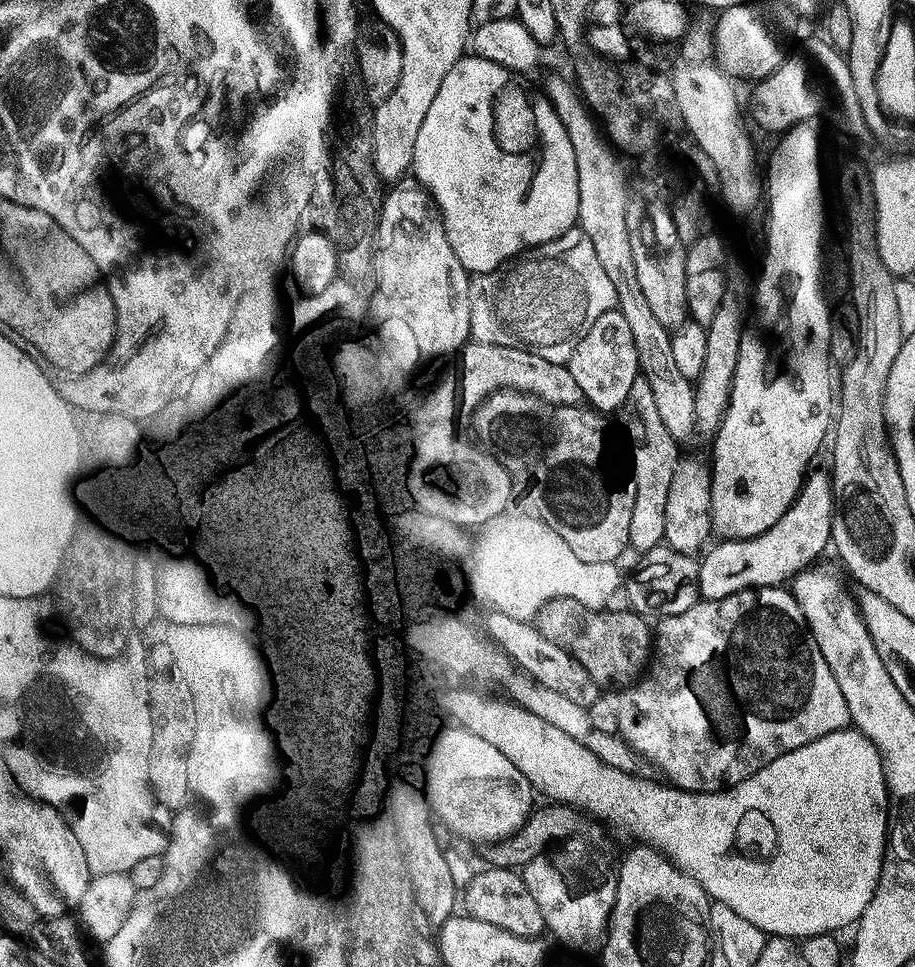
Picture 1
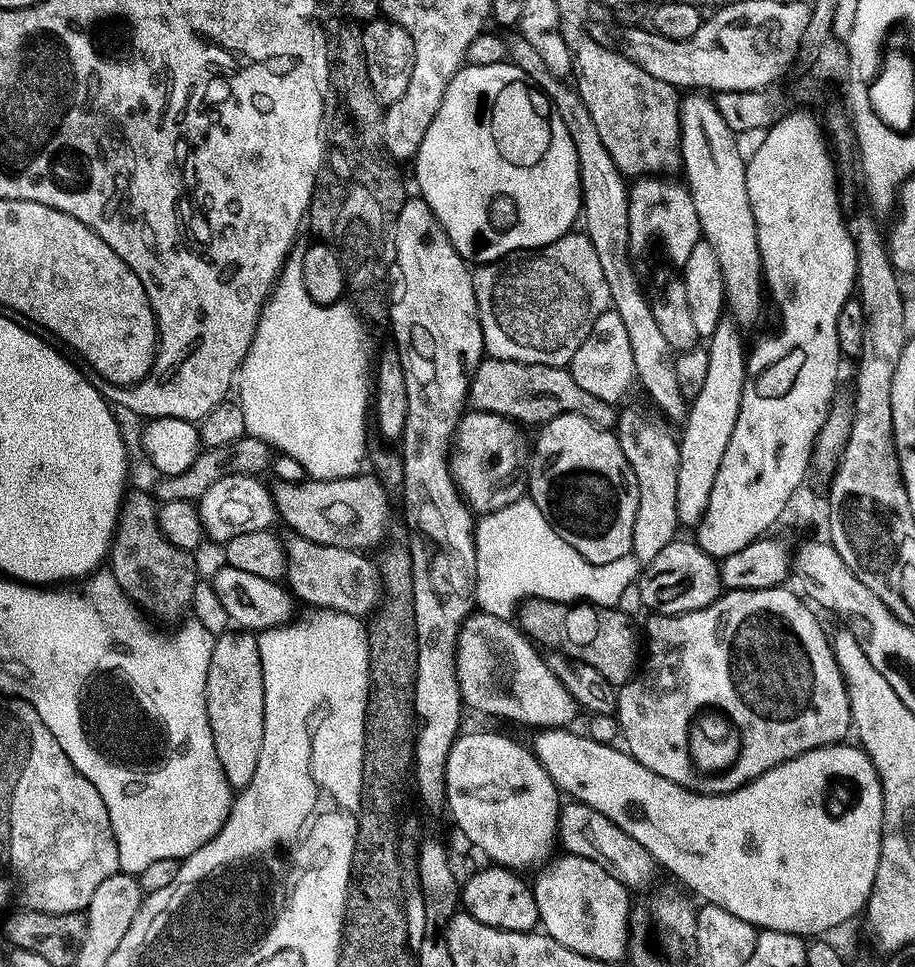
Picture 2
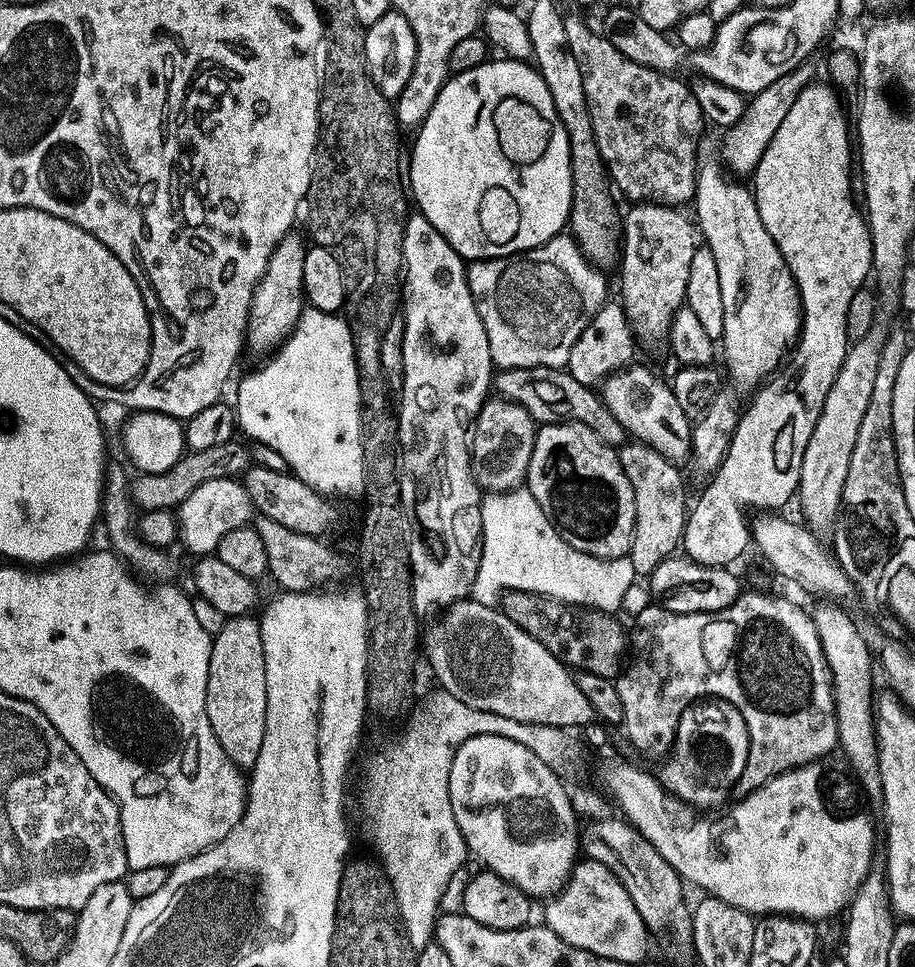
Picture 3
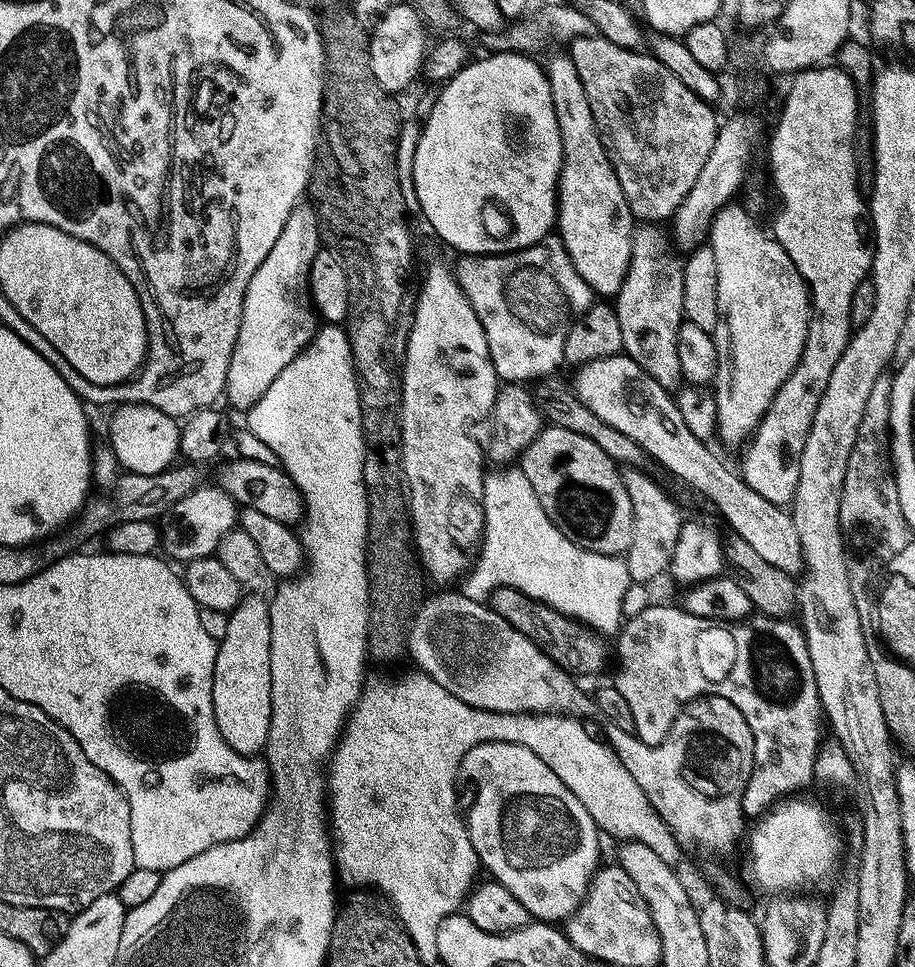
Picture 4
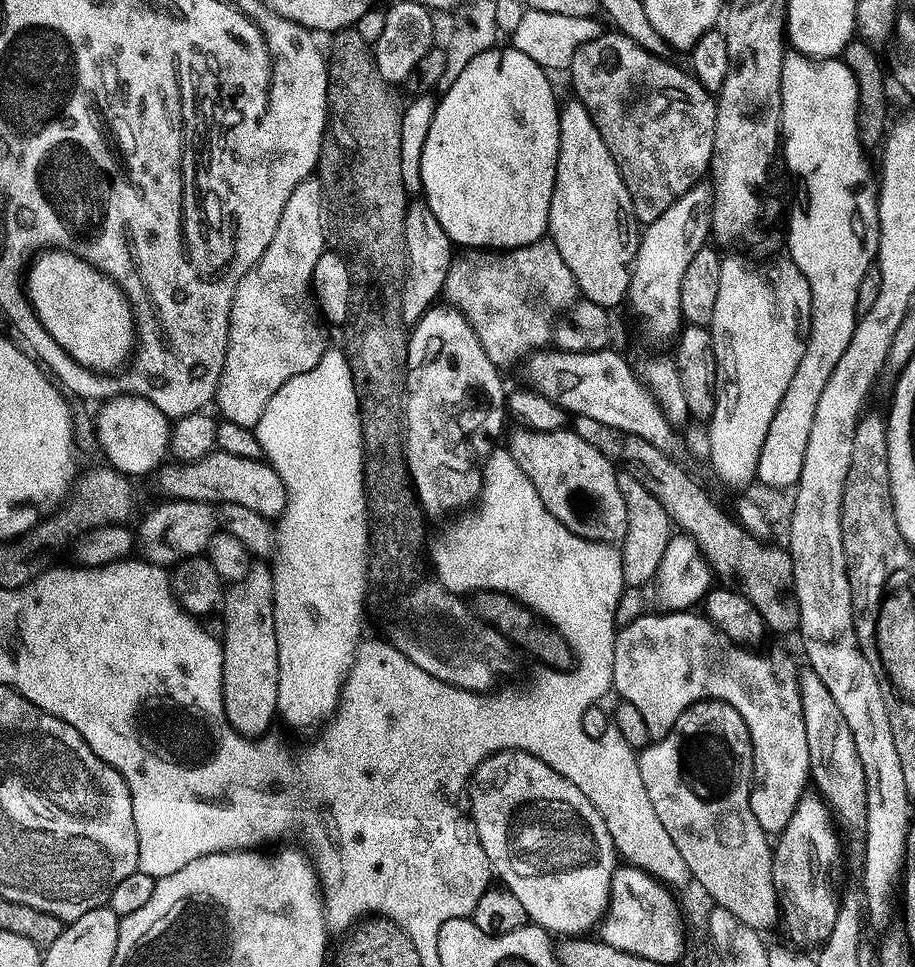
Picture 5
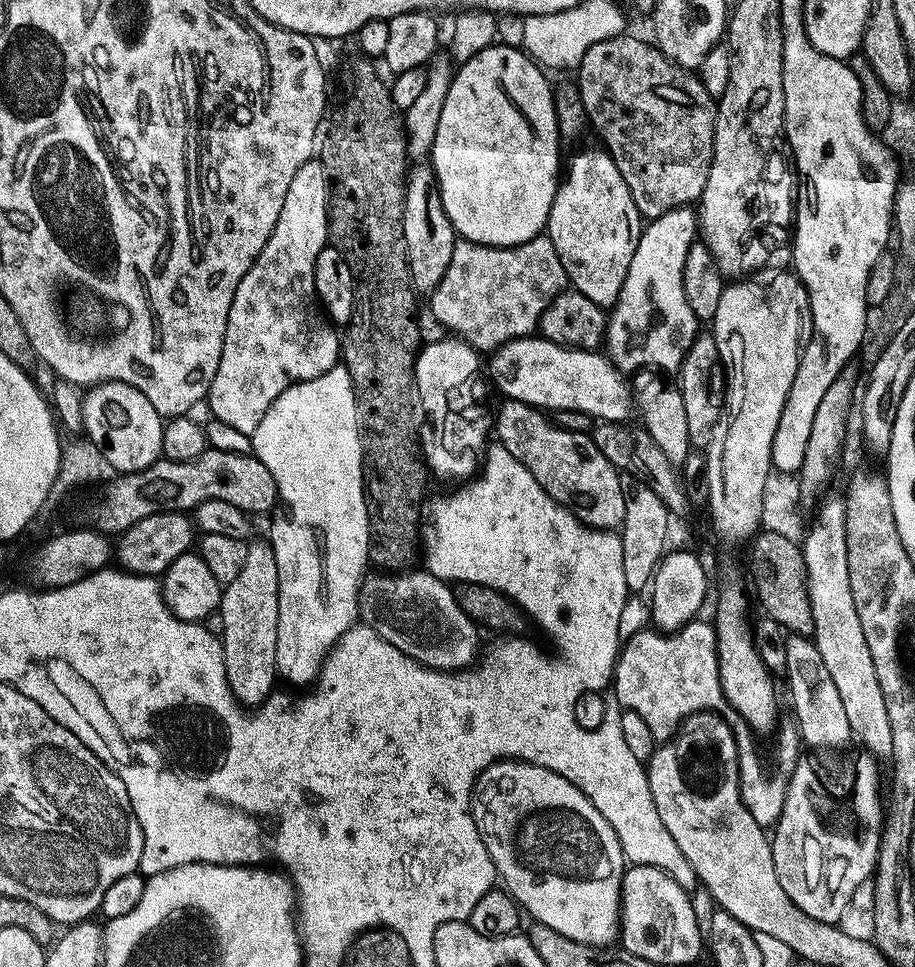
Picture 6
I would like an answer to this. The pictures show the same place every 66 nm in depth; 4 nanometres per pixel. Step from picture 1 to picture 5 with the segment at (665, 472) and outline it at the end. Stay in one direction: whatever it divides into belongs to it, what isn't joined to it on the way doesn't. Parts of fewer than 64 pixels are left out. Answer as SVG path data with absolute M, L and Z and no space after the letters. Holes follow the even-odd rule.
M617 471L616 477L618 478L618 490L622 490L622 502L626 502L626 534L619 545L622 574L624 575L625 585L629 589L640 588L643 584L651 585L655 581L656 571L662 562L662 554L666 554L666 546L672 541L674 525L671 518L666 514L662 502L658 502L658 498L654 498L654 494L650 494L650 490L646 490L646 486L642 486L642 482L638 482L638 478L622 471Z

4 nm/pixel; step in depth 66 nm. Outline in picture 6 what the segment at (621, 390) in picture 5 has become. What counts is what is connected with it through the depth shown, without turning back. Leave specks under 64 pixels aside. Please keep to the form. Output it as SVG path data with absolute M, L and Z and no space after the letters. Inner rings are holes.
M533 334L506 342L491 353L489 360L492 361L489 364L487 361L486 372L495 391L497 388L501 392L501 397L526 402L532 408L541 410L550 408L553 413L562 410L581 411L600 422L624 422L631 417L628 416L631 412L633 415L634 401L629 377L625 373L619 372L603 351L582 347L566 348L563 344L545 340L543 335Z

